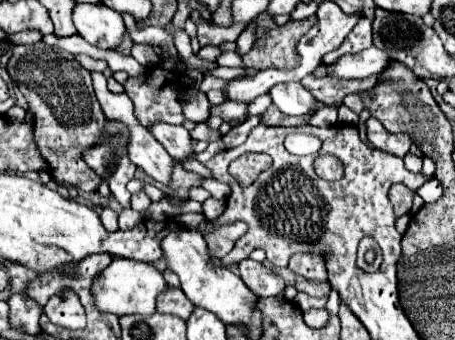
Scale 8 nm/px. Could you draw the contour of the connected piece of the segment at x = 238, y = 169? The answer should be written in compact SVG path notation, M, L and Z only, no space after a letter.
M243 154L229 164L229 174L239 180L239 184L251 184L263 168L269 166L269 156L265 154Z

